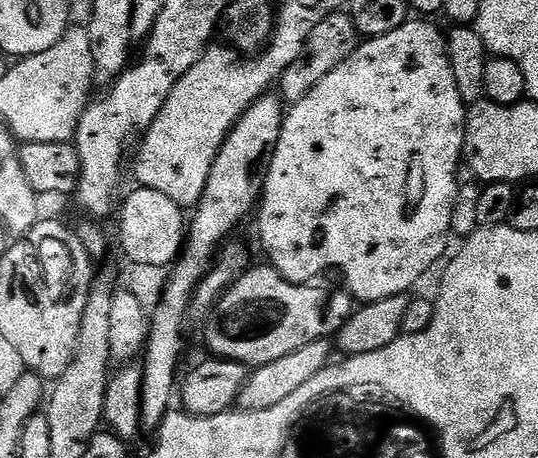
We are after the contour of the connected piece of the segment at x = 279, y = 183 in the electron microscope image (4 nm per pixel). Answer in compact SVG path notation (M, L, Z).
M412 17L398 29L385 35L365 38L334 73L322 77L302 101L287 108L278 145L268 163L268 175L264 178L264 190L258 204L260 215L260 243L268 254L267 262L276 268L286 281L308 285L331 267L340 267L348 278L347 290L361 304L382 301L386 297L411 292L411 287L439 261L445 258L444 250L452 235L452 214L456 204L456 188L464 154L464 121L466 105L458 93L458 81L454 81L454 69L448 56L448 40L445 32L435 27L435 22L424 17Z

